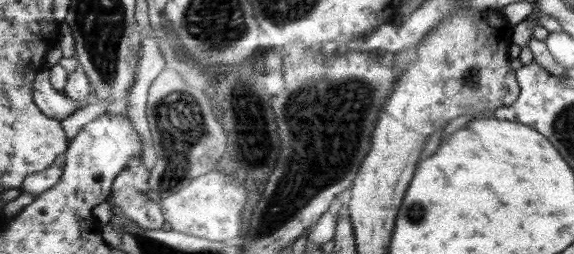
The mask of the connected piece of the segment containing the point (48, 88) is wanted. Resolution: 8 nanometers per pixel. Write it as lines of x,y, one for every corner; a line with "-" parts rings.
44,66
34,78
33,100
44,115
52,119
63,120
74,113
77,103
64,93
57,92
48,80
48,68

